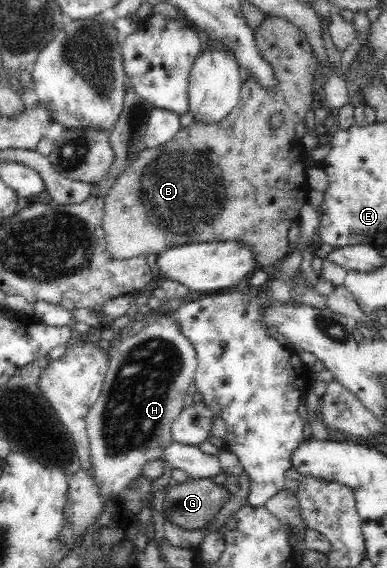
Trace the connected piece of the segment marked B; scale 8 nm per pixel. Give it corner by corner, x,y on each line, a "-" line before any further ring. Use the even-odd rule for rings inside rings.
266,16
260,26
254,29
255,41
257,42
258,51
262,55
262,59
266,59
268,65
274,69
276,79
278,79
278,90
276,92
268,92
262,86
258,86
254,78
250,78
243,83
241,89
240,103
232,112
218,124
199,124
192,122
185,130
179,132
162,146
156,148
146,148
142,154
135,158
130,168
127,168
118,178
110,194
106,196
104,202
104,214
102,216
102,230
104,231
104,240
107,244
107,252
115,259
129,259
140,255
155,254
166,250
171,246
190,244
194,242
216,242
216,241
234,241
240,245
246,245
252,249
254,253
254,266
277,266
290,252
288,246
288,237
286,232
292,226
292,222
296,222
299,218
299,212
302,206
307,204
307,168
305,167
304,154
307,146
306,140
296,139
295,128
297,124
305,121
306,114
309,112
313,101
313,74
317,68
315,55
313,54
312,45
309,43
306,33
298,28
294,23
287,21
282,17
-
275,113
284,113
284,123
280,128
270,128
269,120

